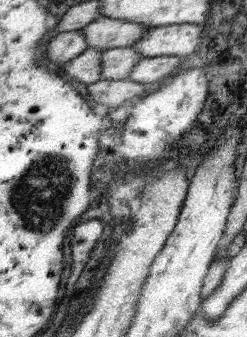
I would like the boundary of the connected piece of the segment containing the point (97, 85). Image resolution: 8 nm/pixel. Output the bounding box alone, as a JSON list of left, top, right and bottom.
[86,80,161,108]

